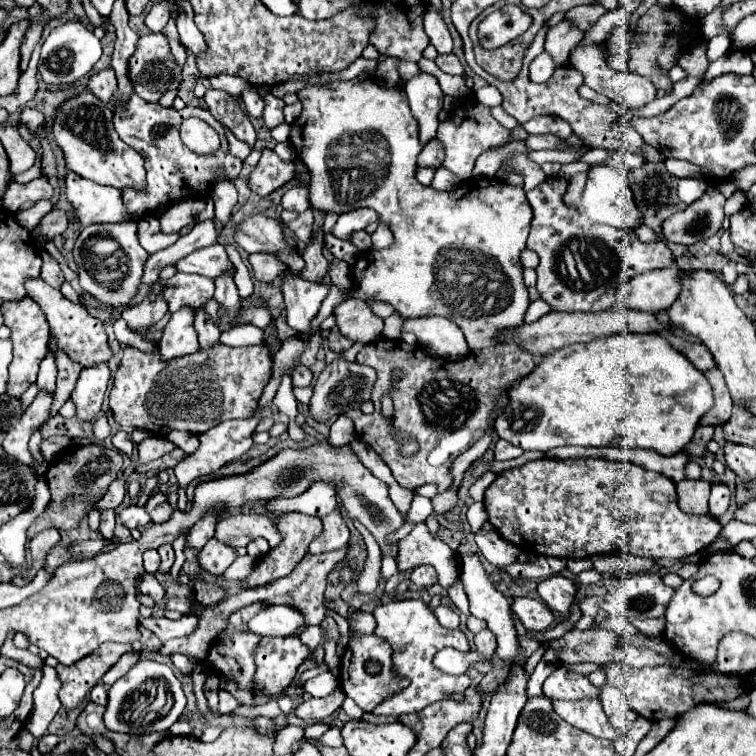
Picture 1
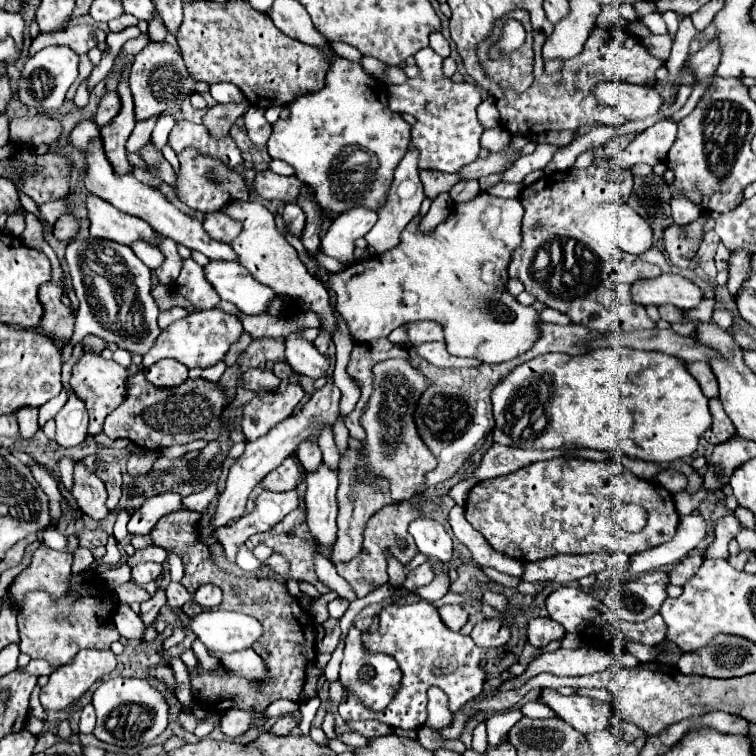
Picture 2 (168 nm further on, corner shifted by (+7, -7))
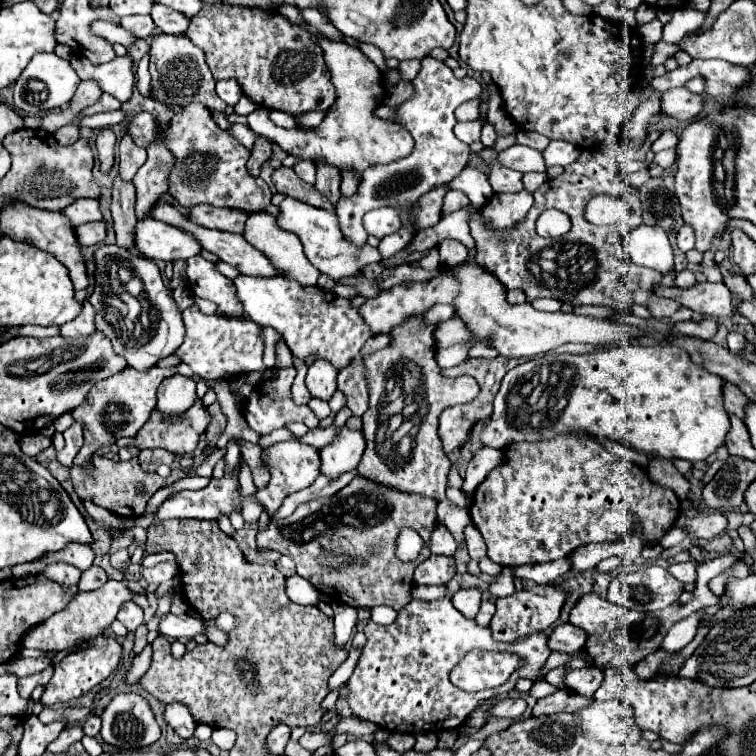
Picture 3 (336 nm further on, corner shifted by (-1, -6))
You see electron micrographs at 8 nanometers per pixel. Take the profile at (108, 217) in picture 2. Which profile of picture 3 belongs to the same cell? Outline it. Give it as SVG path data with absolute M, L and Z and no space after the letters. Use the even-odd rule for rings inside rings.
M156 219L138 221L136 225L136 249L148 255L148 259L178 261L200 255L200 241L188 231L180 231L168 223Z

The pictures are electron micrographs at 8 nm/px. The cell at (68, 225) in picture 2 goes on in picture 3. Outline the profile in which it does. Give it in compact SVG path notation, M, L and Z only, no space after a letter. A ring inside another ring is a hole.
M106 221L80 225L80 227L76 227L76 235L78 235L78 241L80 241L84 247L102 245L102 241L106 239Z

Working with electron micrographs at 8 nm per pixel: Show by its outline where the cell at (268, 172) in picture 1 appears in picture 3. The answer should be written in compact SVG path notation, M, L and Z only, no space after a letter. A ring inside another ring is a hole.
M280 167L272 173L272 183L276 187L278 193L282 195L290 195L294 199L300 199L312 207L320 207L326 211L334 211L332 203L328 203L328 197L322 195L320 191L316 191L316 187L304 183L302 179L298 179L298 175L294 175L292 169L288 167Z

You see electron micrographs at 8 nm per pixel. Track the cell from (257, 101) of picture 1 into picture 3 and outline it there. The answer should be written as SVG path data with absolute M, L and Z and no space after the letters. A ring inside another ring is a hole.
M232 79L228 81L216 81L216 95L226 101L230 107L234 107L234 103L238 103L242 91L240 91L240 85Z

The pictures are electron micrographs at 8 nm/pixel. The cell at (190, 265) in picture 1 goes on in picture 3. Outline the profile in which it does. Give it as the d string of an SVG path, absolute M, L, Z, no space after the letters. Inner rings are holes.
M240 275L238 279L234 279L234 285L238 289L238 297L244 305L246 315L262 327L276 329L282 335L284 343L290 347L292 355L298 359L312 355L314 359L324 359L338 371L342 371L372 337L372 331L364 323L360 309L352 307L348 299L336 297L332 291L324 291L320 287L304 287L286 277L260 279Z

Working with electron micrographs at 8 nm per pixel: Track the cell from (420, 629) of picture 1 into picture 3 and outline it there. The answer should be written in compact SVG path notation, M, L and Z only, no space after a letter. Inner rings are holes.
M442 597L442 599L434 599L434 601L410 601L406 607L402 607L398 611L398 617L394 619L394 623L390 625L378 625L374 621L368 621L368 625L364 627L364 633L368 637L364 649L362 649L362 657L352 673L352 677L348 679L348 689L350 689L350 707L354 711L354 715L358 717L364 717L368 721L374 721L378 727L382 729L388 729L388 731L398 731L398 733L408 733L408 735L418 735L418 733L430 733L430 731L454 731L458 729L466 719L468 715L480 707L480 703L484 703L486 699L494 699L496 695L500 693L508 693L514 689L516 681L518 679L530 679L530 681L538 681L538 679L544 679L540 677L540 671L546 663L546 659L550 657L550 649L548 649L548 635L544 631L536 631L536 633L530 633L514 643L500 643L496 639L492 639L492 631L490 627L480 627L474 619L468 619L464 617L448 597ZM472 649L486 649L486 651L510 651L510 653L518 653L524 657L524 667L520 671L516 671L502 687L498 689L486 689L486 691L478 691L478 693L466 693L458 687L454 687L448 679L452 667L466 655L466 651L472 651ZM366 679L372 683L388 683L388 685L374 685L372 691L374 695L366 701L366 697L360 697L360 691L356 693L354 689L360 685L354 685L354 683L366 683ZM370 713L370 715L368 715ZM374 713L374 717L372 717ZM444 723L446 725L450 723L450 727L428 727L428 725L440 725Z

